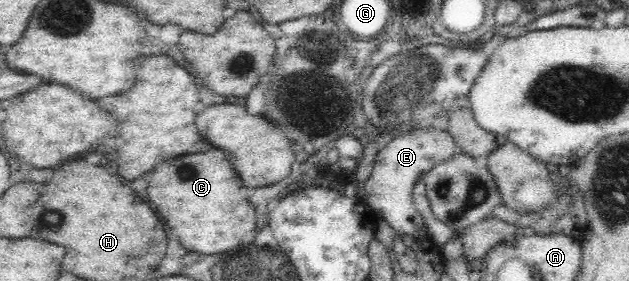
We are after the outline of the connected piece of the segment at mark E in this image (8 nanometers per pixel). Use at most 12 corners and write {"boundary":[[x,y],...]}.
{"boundary":[[434,126],[375,156],[365,202],[402,235],[423,236],[415,182],[456,150]]}

